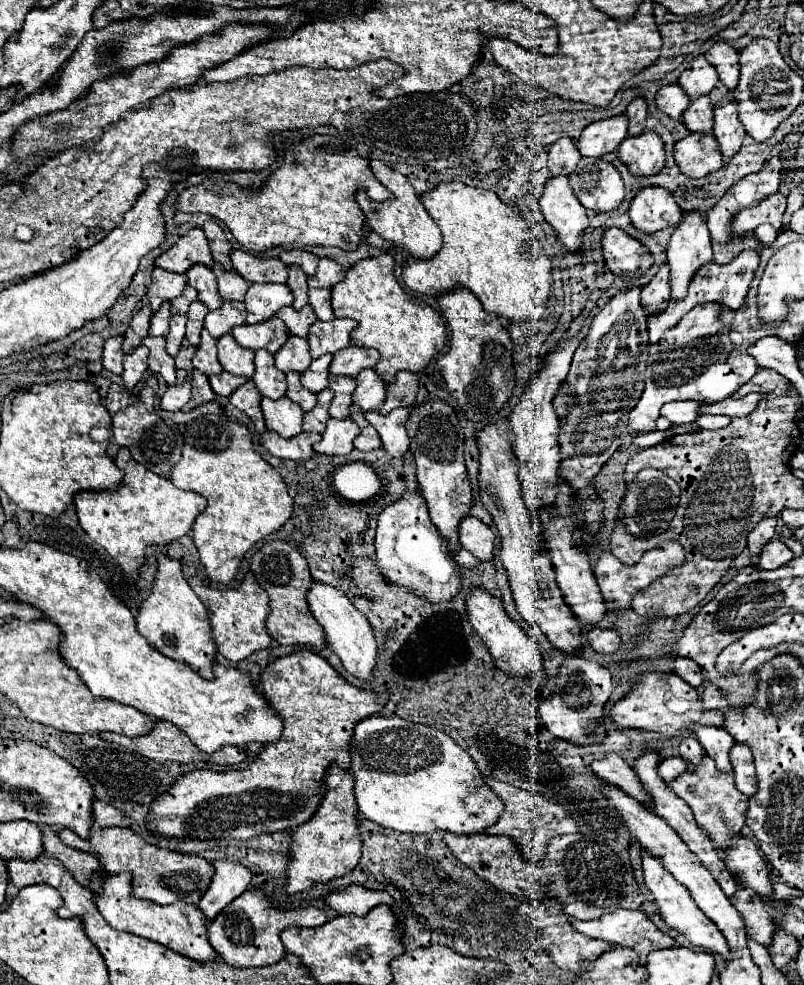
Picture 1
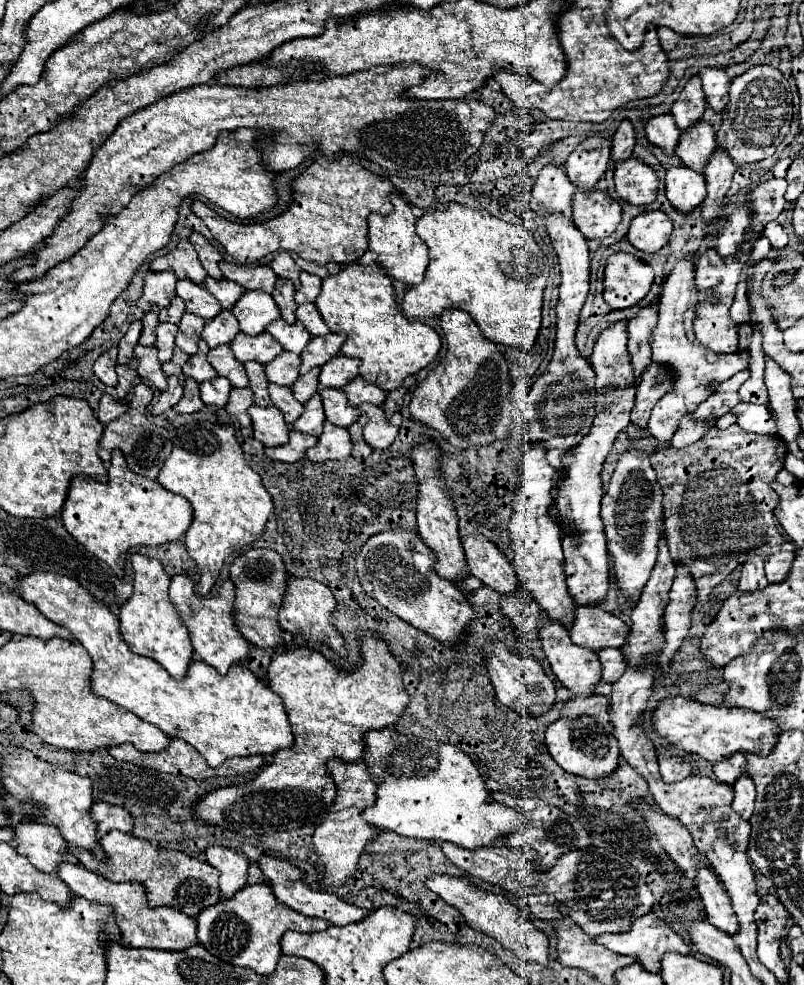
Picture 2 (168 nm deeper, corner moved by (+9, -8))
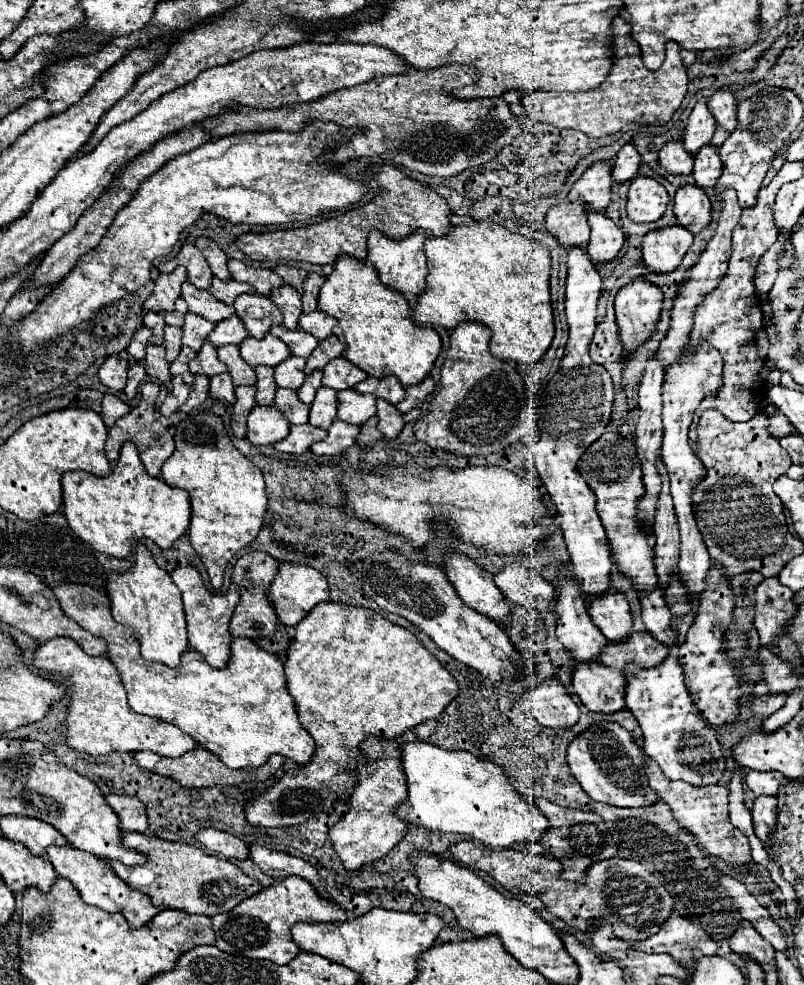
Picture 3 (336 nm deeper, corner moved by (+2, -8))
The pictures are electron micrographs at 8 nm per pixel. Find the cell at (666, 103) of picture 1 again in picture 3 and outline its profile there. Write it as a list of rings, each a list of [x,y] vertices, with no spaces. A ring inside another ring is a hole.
[[[671,139],[659,149],[659,163],[669,173],[681,173],[687,175],[693,171],[693,155],[683,147],[681,141]]]

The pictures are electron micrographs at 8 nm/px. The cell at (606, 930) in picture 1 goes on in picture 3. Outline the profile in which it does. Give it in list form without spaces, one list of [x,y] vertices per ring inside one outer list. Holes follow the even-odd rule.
[[[673,913],[661,923],[655,935],[633,943],[633,947],[647,953],[667,953],[673,959],[679,959],[683,967],[691,965],[691,949],[701,949],[705,955],[713,955],[717,949],[713,939],[699,925],[683,919],[679,913]]]

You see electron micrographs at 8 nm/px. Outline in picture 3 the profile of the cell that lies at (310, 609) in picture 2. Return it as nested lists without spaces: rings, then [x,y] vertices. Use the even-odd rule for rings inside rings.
[[[281,563],[269,593],[279,621],[297,625],[319,601],[329,601],[329,583],[307,565]]]

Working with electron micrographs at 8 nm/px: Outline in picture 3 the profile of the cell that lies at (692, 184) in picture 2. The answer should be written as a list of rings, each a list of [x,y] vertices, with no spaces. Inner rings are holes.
[[[683,185],[675,195],[675,215],[679,225],[699,233],[711,221],[711,201],[699,185]]]

